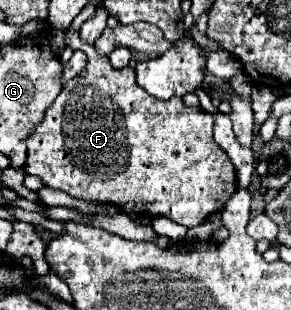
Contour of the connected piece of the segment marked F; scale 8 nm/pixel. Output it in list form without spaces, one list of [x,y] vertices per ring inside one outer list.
[[[66,30],[64,32],[64,40],[66,40],[66,46],[72,48],[72,50],[82,50],[86,56],[88,56],[88,64],[84,68],[84,72],[80,76],[76,76],[74,80],[68,80],[62,88],[62,92],[58,94],[58,98],[54,100],[54,104],[46,110],[46,116],[44,116],[44,122],[40,122],[34,130],[34,134],[30,136],[28,140],[28,160],[26,160],[26,174],[34,174],[34,176],[40,176],[44,180],[46,186],[50,188],[56,188],[56,190],[62,190],[74,198],[82,198],[82,200],[98,200],[98,202],[104,202],[104,204],[112,204],[116,206],[120,212],[124,214],[136,214],[136,216],[144,216],[144,218],[154,218],[154,216],[166,216],[170,220],[174,220],[176,224],[182,224],[182,226],[198,226],[202,224],[208,216],[220,212],[226,204],[226,200],[230,200],[230,196],[236,192],[236,172],[234,172],[234,166],[230,164],[230,158],[222,152],[222,148],[214,142],[212,138],[212,130],[214,130],[214,118],[212,114],[208,114],[206,110],[202,110],[200,106],[184,106],[182,98],[174,96],[166,102],[150,96],[146,90],[142,90],[138,84],[136,84],[136,72],[126,66],[126,68],[120,68],[120,70],[114,70],[108,56],[102,56],[96,52],[96,48],[88,42],[84,42],[80,38],[80,30]]]

